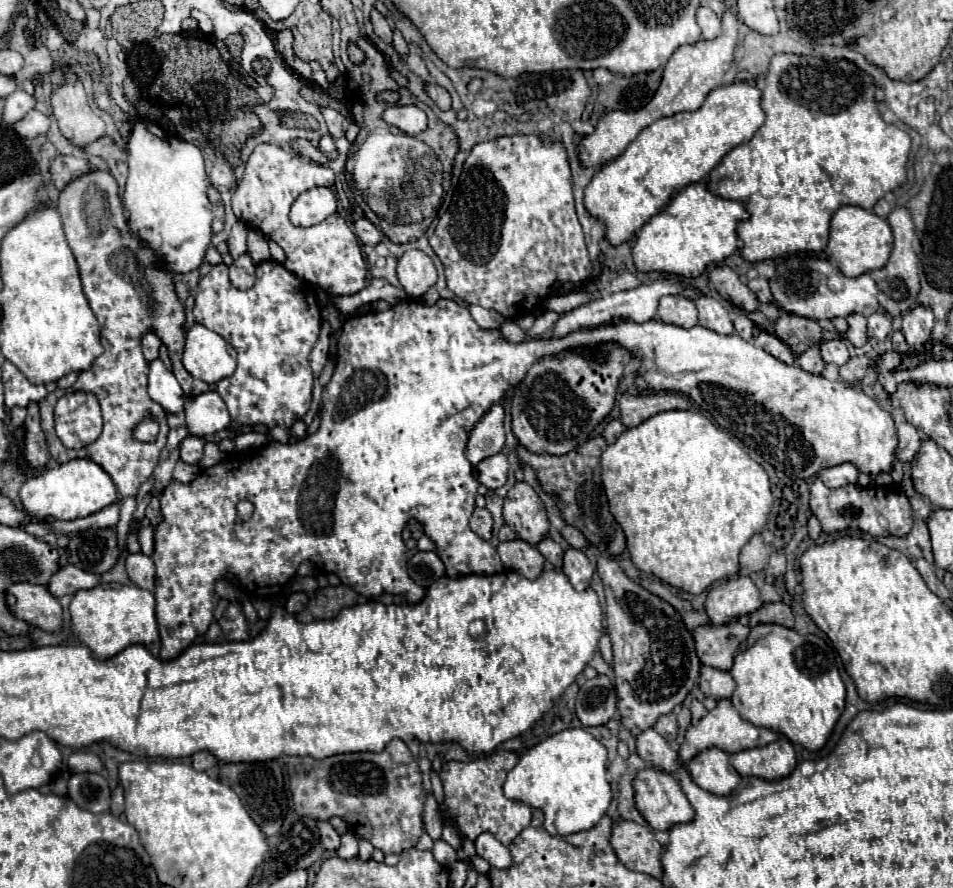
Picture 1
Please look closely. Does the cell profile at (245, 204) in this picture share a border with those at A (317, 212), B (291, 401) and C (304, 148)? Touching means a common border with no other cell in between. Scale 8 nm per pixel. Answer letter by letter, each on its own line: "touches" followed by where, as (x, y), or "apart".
A: touches (304, 226)
B: touches (297, 275)
C: touches (300, 154)

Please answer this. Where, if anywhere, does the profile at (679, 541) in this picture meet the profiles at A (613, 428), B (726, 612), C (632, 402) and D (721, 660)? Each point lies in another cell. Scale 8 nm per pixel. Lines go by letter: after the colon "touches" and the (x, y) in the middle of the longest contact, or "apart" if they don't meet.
A: touches (618, 436)
B: touches (721, 580)
C: touches (660, 412)
D: apart

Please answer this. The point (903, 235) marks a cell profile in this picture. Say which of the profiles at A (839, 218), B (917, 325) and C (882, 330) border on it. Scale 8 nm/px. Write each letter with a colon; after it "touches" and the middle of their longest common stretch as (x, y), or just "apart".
A: touches (891, 249)
B: touches (909, 309)
C: touches (887, 314)

